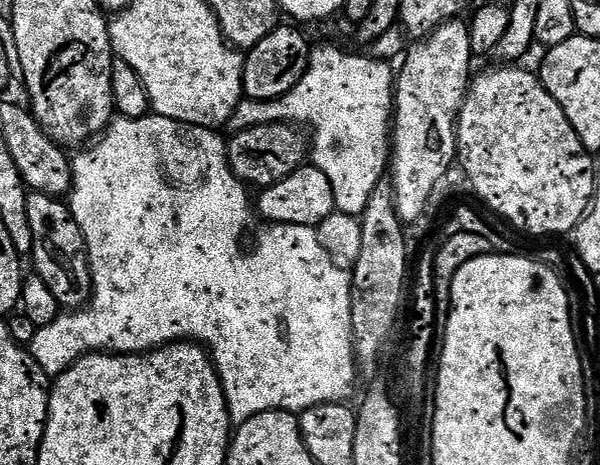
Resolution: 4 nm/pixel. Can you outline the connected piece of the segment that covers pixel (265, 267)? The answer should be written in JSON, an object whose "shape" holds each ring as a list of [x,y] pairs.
{"shape":[[[155,113],[143,115],[141,119],[126,119],[123,117],[113,118],[108,124],[106,130],[91,145],[85,146],[77,155],[71,156],[72,160],[72,190],[70,192],[70,206],[72,215],[78,221],[78,229],[84,238],[84,248],[88,250],[88,264],[90,265],[90,273],[92,274],[92,298],[90,302],[79,308],[69,310],[67,313],[61,313],[59,317],[50,325],[38,327],[32,335],[30,350],[34,361],[38,361],[38,365],[42,365],[42,369],[50,377],[55,377],[65,371],[68,367],[72,367],[83,359],[84,356],[93,353],[144,353],[149,349],[162,347],[166,343],[175,343],[177,341],[195,341],[201,345],[206,345],[206,350],[212,356],[212,363],[216,367],[216,372],[220,378],[220,384],[224,390],[224,396],[228,398],[228,415],[231,417],[233,424],[239,425],[245,423],[250,417],[254,417],[263,411],[290,411],[299,413],[310,409],[314,405],[322,405],[323,403],[344,403],[352,395],[352,386],[356,383],[356,371],[358,372],[358,364],[356,362],[356,350],[352,344],[352,322],[350,321],[350,309],[352,308],[352,277],[347,270],[339,268],[334,263],[330,253],[323,247],[317,232],[310,227],[302,225],[290,225],[289,223],[274,223],[265,226],[265,231],[256,239],[256,244],[252,247],[252,252],[247,255],[244,252],[244,230],[248,227],[252,215],[254,219],[254,207],[248,204],[249,188],[232,172],[228,164],[228,144],[225,136],[220,136],[219,130],[210,127],[195,127],[189,123],[179,123],[170,117],[162,117]]]}

